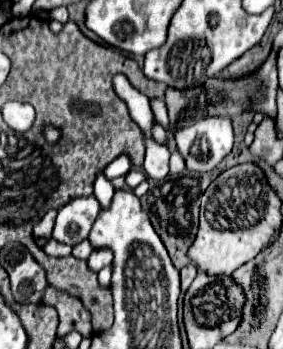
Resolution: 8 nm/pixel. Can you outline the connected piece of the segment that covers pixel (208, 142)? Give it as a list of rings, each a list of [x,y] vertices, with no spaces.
[[[204,117],[188,129],[176,131],[176,143],[190,171],[212,171],[234,145],[230,117]]]

